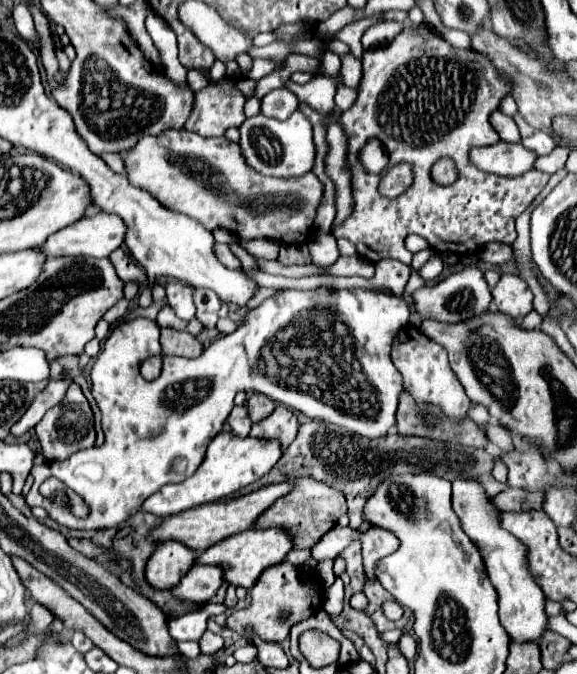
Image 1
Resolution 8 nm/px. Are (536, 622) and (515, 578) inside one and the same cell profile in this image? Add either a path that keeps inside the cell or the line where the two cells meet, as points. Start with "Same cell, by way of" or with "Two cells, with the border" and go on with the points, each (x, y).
Same cell, by way of (525, 600)

